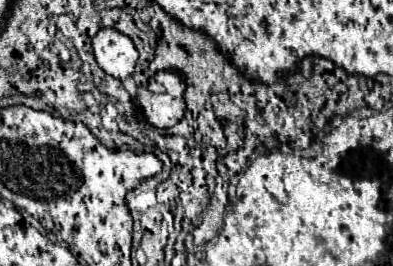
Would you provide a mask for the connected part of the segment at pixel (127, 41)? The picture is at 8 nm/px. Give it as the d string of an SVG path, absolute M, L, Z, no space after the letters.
M102 27L91 40L98 65L116 79L124 80L134 73L138 51L132 39L112 27Z

